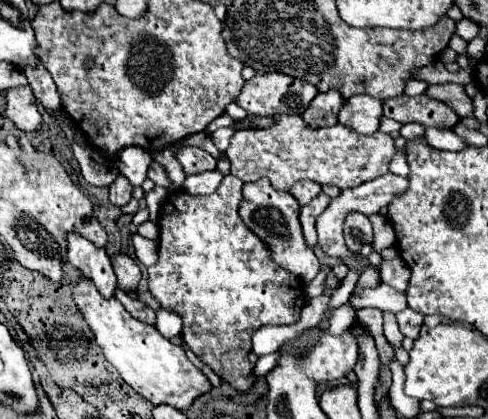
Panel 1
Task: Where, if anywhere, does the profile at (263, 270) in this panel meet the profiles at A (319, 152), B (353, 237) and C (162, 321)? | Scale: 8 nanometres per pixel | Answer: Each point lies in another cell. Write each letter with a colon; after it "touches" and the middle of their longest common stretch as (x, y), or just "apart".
A: touches (237, 177)
B: apart
C: touches (177, 312)

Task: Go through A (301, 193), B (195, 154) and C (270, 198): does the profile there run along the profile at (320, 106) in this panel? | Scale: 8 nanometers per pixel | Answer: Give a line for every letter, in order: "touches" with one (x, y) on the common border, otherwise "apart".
A: apart
B: apart
C: apart

